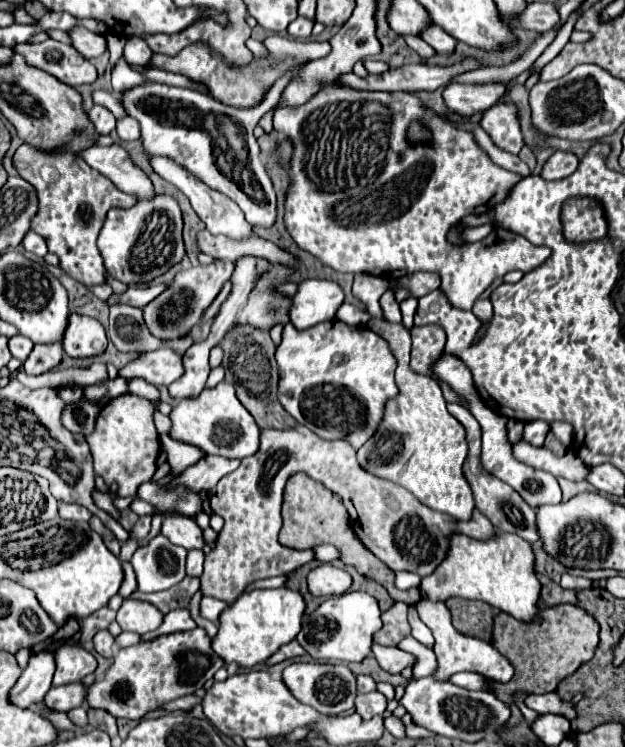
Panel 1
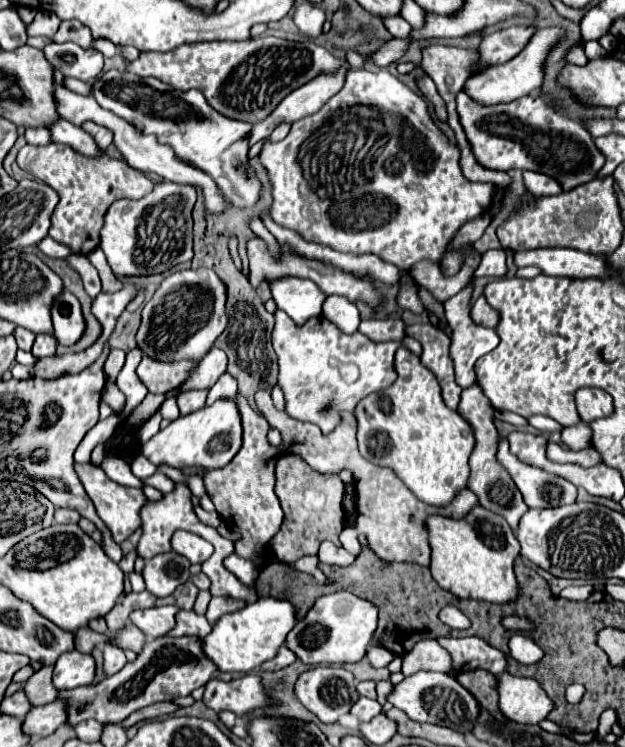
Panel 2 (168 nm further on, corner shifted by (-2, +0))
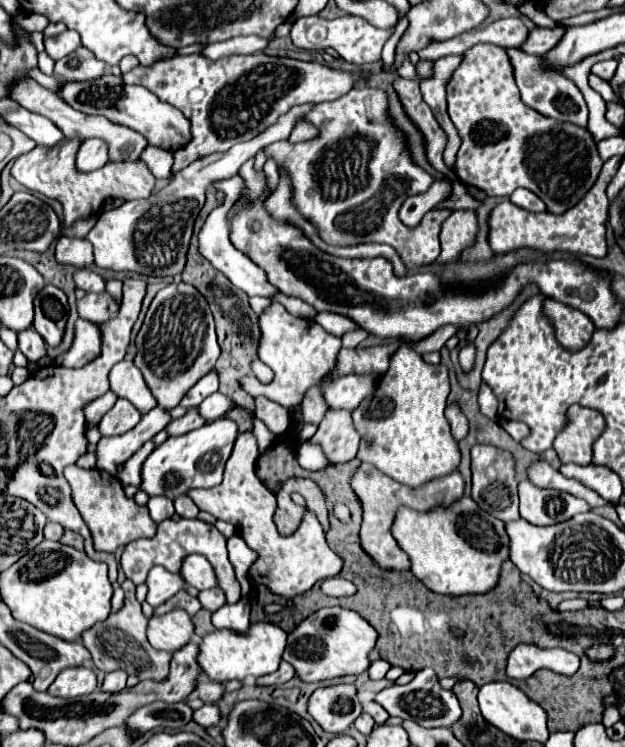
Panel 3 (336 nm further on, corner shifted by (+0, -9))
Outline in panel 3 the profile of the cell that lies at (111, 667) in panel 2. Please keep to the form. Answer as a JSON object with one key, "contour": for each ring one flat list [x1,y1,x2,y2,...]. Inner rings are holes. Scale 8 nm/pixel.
{"contour":[[112,671,112,673,106,675,100,689,108,691,108,693,118,693,118,691,122,691,126,687,126,679,128,679,128,675,124,671]]}

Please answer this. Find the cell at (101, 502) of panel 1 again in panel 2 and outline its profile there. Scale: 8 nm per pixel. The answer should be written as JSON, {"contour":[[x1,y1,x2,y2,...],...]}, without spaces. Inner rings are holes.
{"contour":[[76,464,76,472,90,496,90,500,94,502,96,506,96,512,98,516,106,522,106,526,112,530,114,534,114,540,116,542,122,542,126,540,138,526,140,526,140,516,138,516,138,510,144,506,146,498,142,494,142,490,138,488,126,488,114,480,110,480,106,476,106,472,94,464]]}

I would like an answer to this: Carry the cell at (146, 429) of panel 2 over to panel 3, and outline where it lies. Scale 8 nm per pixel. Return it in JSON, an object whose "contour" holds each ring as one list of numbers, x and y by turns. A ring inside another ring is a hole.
{"contour":[[148,441,148,443,144,443,126,463,124,463,124,467,122,467,122,471,118,471,118,479,124,483,124,485,140,485,142,483,142,477,140,477,140,471,142,471,142,463,146,461,146,457,152,453,152,449,154,449,154,443,152,441]]}

